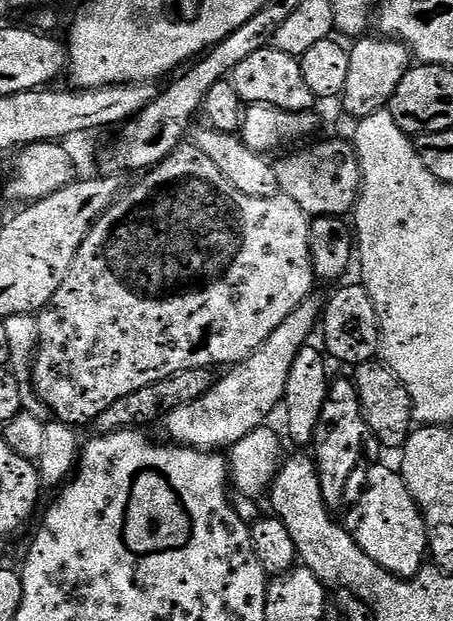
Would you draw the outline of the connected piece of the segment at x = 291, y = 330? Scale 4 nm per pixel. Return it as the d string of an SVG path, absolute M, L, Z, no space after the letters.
M308 300L302 302L302 304L295 309L293 313L289 316L289 320L285 320L285 324L281 324L281 328L277 328L277 332L273 332L273 336L269 336L269 340L265 340L265 344L261 344L261 348L257 348L255 351L248 356L247 359L243 362L234 363L226 371L227 374L224 378L220 377L218 381L216 381L215 385L212 386L209 392L205 392L205 396L201 396L197 400L193 400L189 404L181 404L181 408L177 408L176 410L169 411L165 416L165 423L167 422L167 434L172 443L181 445L181 446L191 446L194 450L210 450L210 451L220 451L224 446L224 448L230 448L235 445L235 443L240 442L245 436L249 436L249 432L253 432L258 428L258 426L264 425L268 421L267 417L270 416L271 413L274 412L275 409L280 409L283 398L285 397L285 388L289 384L289 368L293 368L293 360L297 360L297 352L301 352L301 348L303 346L308 345L311 333L316 333L317 323L321 318L321 306L320 303L315 303L315 300Z

